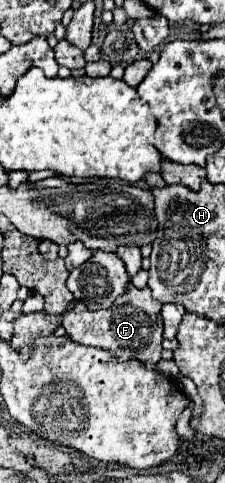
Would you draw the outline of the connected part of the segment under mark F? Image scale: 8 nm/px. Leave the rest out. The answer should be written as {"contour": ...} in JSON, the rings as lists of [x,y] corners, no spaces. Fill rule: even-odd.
{"contour":[[[129,285],[129,291],[123,297],[117,297],[113,307],[101,311],[89,311],[83,303],[63,313],[63,327],[67,335],[79,345],[91,345],[101,349],[111,349],[119,359],[137,359],[147,369],[155,369],[161,359],[163,343],[163,321],[161,321],[161,303],[151,297],[151,289],[135,289]]]}

